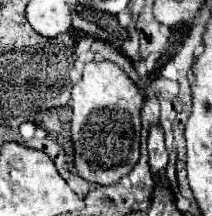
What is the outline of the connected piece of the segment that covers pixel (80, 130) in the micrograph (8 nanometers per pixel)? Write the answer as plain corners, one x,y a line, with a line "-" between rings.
86,63
82,79
72,87
72,143
76,151
76,171
82,179
96,185
116,185
122,177
134,169
140,157
140,109
142,101
146,101
146,93
138,89
138,85
114,63

